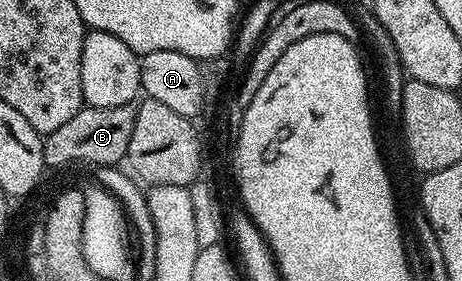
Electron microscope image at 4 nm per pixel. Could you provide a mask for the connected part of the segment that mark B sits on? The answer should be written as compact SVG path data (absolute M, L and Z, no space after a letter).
M86 105L63 128L55 128L44 139L45 165L65 166L68 162L94 162L94 167L117 166L126 161L131 144L131 132L135 132L137 106L116 106L115 108L95 108Z

